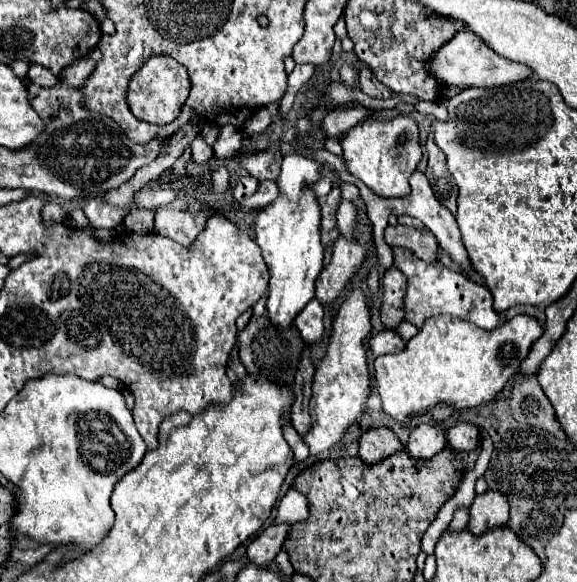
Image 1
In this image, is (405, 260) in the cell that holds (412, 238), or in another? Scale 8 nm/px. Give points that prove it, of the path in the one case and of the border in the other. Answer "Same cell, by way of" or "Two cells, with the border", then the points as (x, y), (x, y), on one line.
Two cells, with the border (393, 248), (403, 248), (412, 251), (413, 255), (415, 255), (417, 259), (421, 259), (421, 261), (426, 261), (430, 264), (440, 262)

